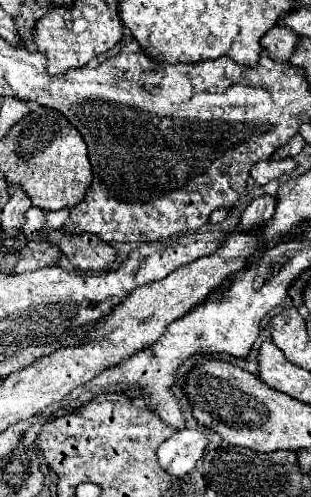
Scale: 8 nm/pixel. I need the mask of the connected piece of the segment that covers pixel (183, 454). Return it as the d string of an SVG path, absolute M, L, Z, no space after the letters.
M182 429L158 447L158 461L172 477L190 473L208 447L208 435L200 429Z

